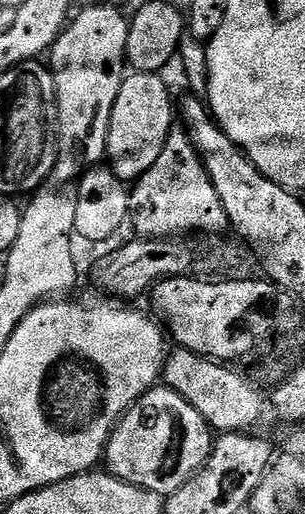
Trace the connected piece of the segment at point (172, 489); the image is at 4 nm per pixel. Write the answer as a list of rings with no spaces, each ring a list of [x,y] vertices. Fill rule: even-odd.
[[[152,387],[111,433],[103,467],[124,483],[162,497],[176,493],[213,454],[215,432],[179,393],[170,387]]]

